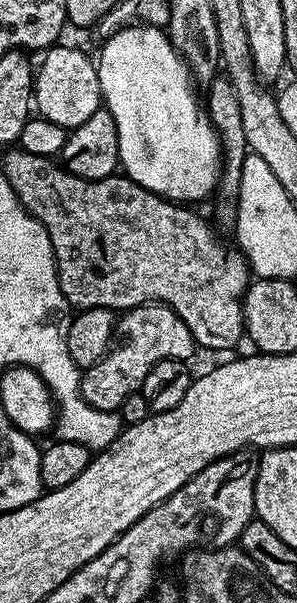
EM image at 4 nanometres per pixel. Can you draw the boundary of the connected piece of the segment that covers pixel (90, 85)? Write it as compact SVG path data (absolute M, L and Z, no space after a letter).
M56 44L42 55L43 63L38 63L34 71L35 92L33 106L38 117L53 120L53 124L61 124L68 132L76 130L93 112L101 108L103 93L99 83L98 65L83 50L75 46Z

